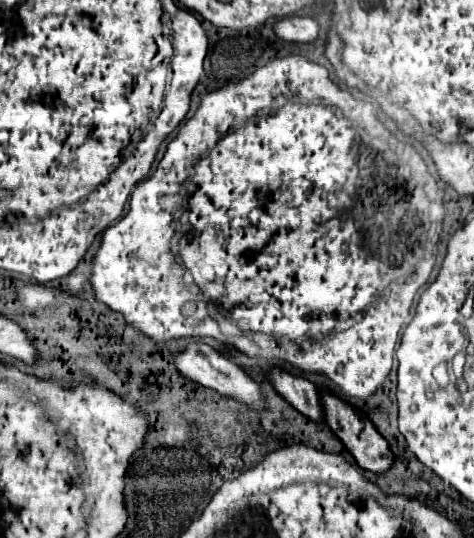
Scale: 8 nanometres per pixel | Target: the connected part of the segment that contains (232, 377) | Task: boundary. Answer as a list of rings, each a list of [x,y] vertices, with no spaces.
[[[190,342],[182,352],[178,354],[172,354],[172,360],[178,368],[178,372],[206,388],[212,388],[220,394],[226,394],[226,396],[232,396],[240,402],[248,402],[252,408],[262,408],[264,406],[264,400],[262,400],[262,394],[260,394],[260,388],[258,384],[240,370],[240,366],[236,366],[234,362],[230,362],[228,358],[224,358],[222,354],[218,354],[212,346],[204,344],[204,342]]]

